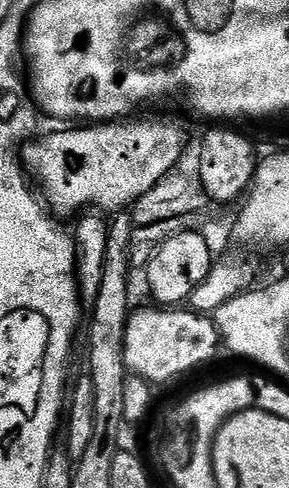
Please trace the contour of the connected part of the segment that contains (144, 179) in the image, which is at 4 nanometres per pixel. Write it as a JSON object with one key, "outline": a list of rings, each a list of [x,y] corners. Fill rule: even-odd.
{"outline":[[[121,118],[115,122],[100,122],[95,126],[72,126],[69,132],[52,132],[45,140],[33,139],[19,149],[23,171],[34,184],[36,179],[35,187],[42,193],[43,203],[57,217],[75,217],[85,210],[95,210],[100,214],[123,213],[131,209],[136,200],[142,198],[142,194],[154,190],[156,184],[165,183],[171,177],[168,175],[184,156],[184,147],[188,144],[187,130],[176,120],[136,119]]]}

